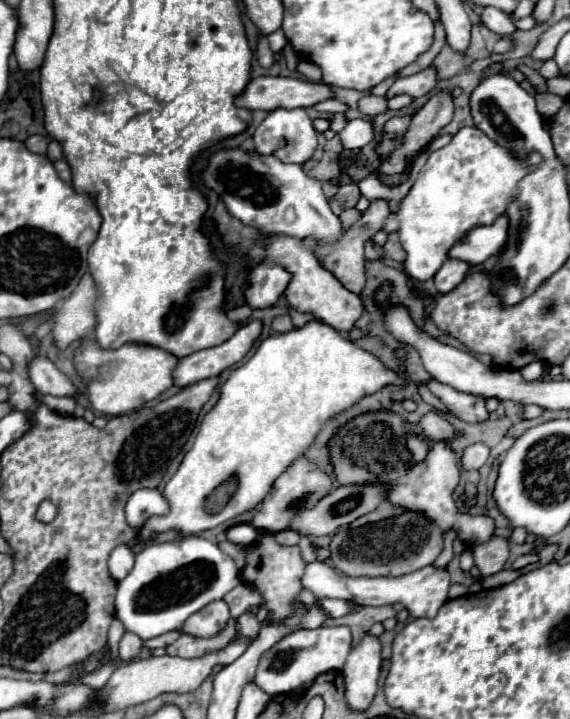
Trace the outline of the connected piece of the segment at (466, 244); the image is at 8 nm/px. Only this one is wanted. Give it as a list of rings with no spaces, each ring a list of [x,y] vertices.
[[[497,217],[491,225],[477,225],[461,243],[449,249],[449,259],[465,259],[469,265],[483,263],[495,255],[507,241],[507,217]]]

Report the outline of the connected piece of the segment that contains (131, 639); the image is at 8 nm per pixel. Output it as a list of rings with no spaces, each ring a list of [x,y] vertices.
[[[127,631],[127,633],[123,635],[121,643],[119,643],[119,657],[121,657],[123,661],[131,661],[131,659],[139,657],[141,649],[143,649],[143,641],[141,641],[137,635],[133,635],[133,633]]]

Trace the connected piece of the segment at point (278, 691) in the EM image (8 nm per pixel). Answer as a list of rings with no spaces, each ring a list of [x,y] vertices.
[[[317,627],[317,629],[299,629],[285,635],[277,641],[265,655],[259,659],[255,673],[255,683],[271,697],[289,693],[307,681],[313,681],[325,671],[341,671],[345,659],[351,651],[351,631],[349,627]]]

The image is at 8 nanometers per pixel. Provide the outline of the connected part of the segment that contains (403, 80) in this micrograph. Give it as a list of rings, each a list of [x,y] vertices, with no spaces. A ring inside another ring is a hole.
[[[431,65],[431,67],[427,67],[427,69],[423,69],[423,71],[415,73],[415,75],[399,77],[391,85],[387,97],[399,95],[399,93],[407,93],[407,95],[417,99],[417,97],[423,97],[423,95],[431,93],[435,87],[437,87],[437,69]]]

